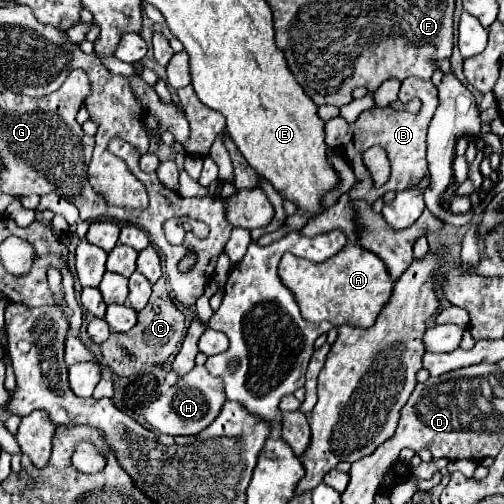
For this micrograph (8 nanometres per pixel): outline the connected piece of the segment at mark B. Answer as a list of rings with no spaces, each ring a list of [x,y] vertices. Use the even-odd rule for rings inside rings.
[[[405,79],[403,85],[401,85],[401,93],[399,93],[399,99],[403,103],[409,103],[411,99],[419,99],[421,101],[421,109],[419,113],[405,113],[405,111],[395,111],[395,109],[377,109],[379,113],[373,113],[373,111],[365,111],[357,117],[355,123],[349,123],[349,133],[351,133],[351,141],[347,147],[343,147],[345,151],[345,157],[347,161],[351,163],[353,171],[355,171],[355,177],[361,181],[357,185],[357,189],[351,189],[349,191],[349,197],[355,201],[355,199],[361,199],[369,205],[375,203],[375,199],[383,197],[383,193],[387,191],[403,191],[403,189],[411,189],[411,187],[417,187],[417,189],[425,189],[429,187],[431,183],[431,177],[429,177],[429,165],[427,165],[427,147],[425,147],[425,135],[427,135],[427,129],[429,129],[429,123],[437,111],[437,105],[439,105],[439,97],[437,97],[437,89],[431,81],[421,81],[421,79]],[[373,145],[381,145],[385,147],[387,155],[389,155],[389,161],[391,161],[391,177],[389,181],[383,185],[383,187],[375,187],[373,181],[369,175],[369,169],[365,167],[363,163],[363,153],[373,147]]]

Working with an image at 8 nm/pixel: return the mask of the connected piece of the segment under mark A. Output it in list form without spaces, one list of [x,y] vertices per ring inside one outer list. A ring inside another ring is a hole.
[[[347,243],[337,255],[333,255],[325,263],[311,263],[307,259],[295,257],[293,253],[285,253],[279,263],[279,277],[283,285],[293,293],[303,319],[309,323],[321,323],[321,321],[343,323],[345,321],[357,327],[371,327],[393,289],[393,281],[385,271],[385,263],[381,263],[377,255],[373,255],[371,251],[367,251],[357,243]],[[335,297],[347,299],[349,311],[345,315],[333,313],[333,309],[337,307]]]

